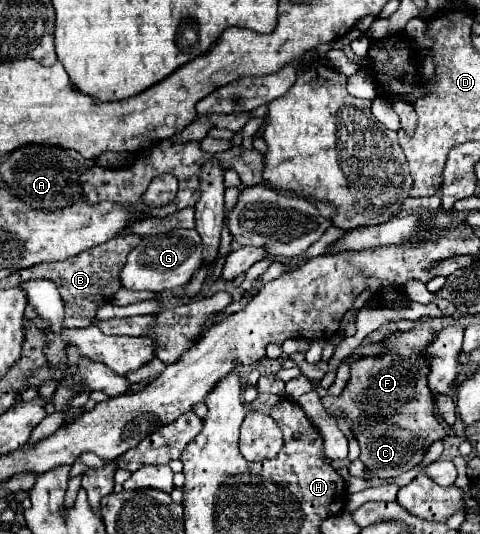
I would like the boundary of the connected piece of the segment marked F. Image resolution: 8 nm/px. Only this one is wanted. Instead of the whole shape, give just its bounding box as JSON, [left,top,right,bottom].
[320,325,446,449]

